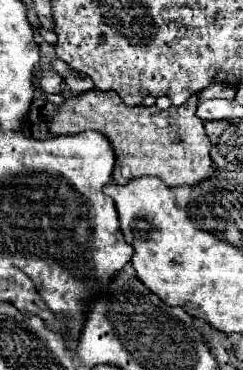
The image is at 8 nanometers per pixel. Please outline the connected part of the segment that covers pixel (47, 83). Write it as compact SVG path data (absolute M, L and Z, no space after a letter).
M42 71L38 75L38 85L44 93L60 93L62 91L62 77L54 71Z

